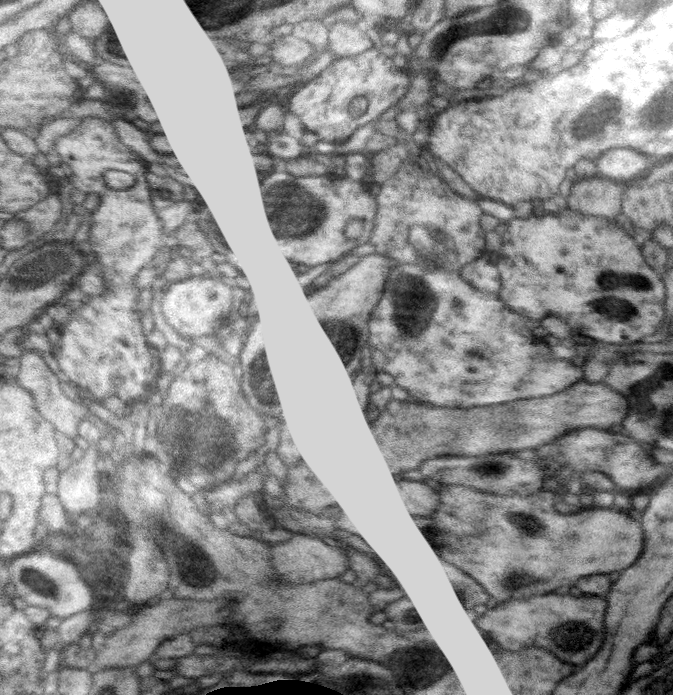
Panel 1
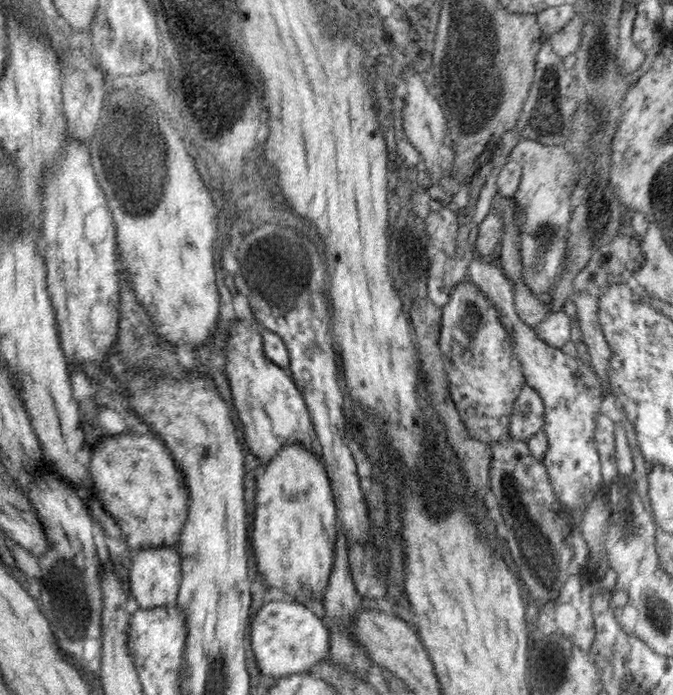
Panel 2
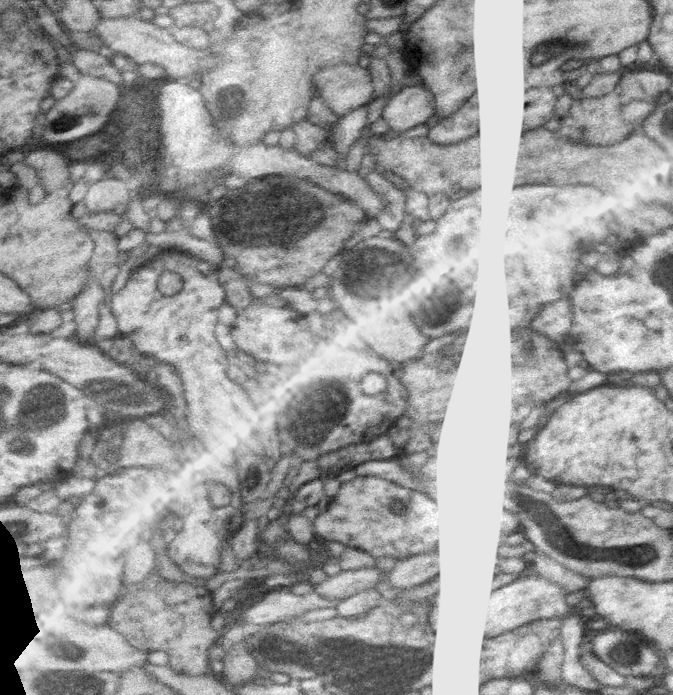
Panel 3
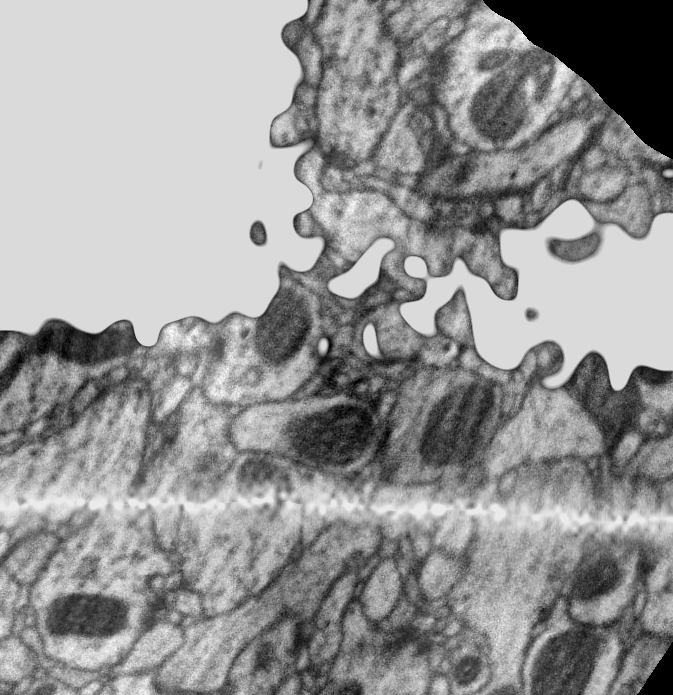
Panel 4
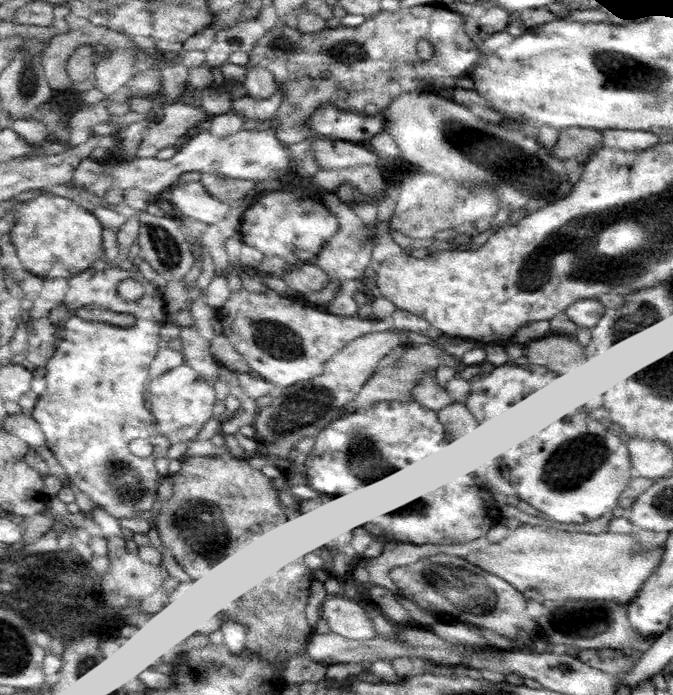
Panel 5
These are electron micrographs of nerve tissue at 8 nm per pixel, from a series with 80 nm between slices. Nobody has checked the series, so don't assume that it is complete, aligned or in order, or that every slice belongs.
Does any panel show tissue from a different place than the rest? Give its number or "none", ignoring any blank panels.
2

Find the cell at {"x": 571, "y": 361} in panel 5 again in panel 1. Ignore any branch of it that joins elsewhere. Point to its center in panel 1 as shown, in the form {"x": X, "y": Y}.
{"x": 595, "y": 196}

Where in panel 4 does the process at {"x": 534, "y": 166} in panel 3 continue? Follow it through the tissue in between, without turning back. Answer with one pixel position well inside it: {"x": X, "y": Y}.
{"x": 202, "y": 665}

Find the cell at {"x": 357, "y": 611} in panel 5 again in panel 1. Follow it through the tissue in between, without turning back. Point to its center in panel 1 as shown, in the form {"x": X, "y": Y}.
{"x": 412, "y": 498}

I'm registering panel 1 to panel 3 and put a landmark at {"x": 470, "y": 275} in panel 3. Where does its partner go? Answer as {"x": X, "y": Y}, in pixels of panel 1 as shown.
{"x": 448, "y": 325}

